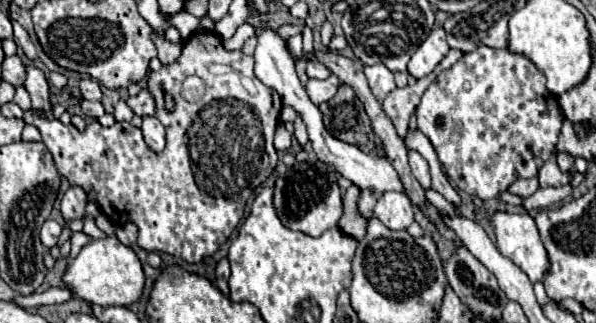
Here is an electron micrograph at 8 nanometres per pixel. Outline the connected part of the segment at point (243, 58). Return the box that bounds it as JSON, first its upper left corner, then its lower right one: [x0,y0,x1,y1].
[23,31,283,263]

